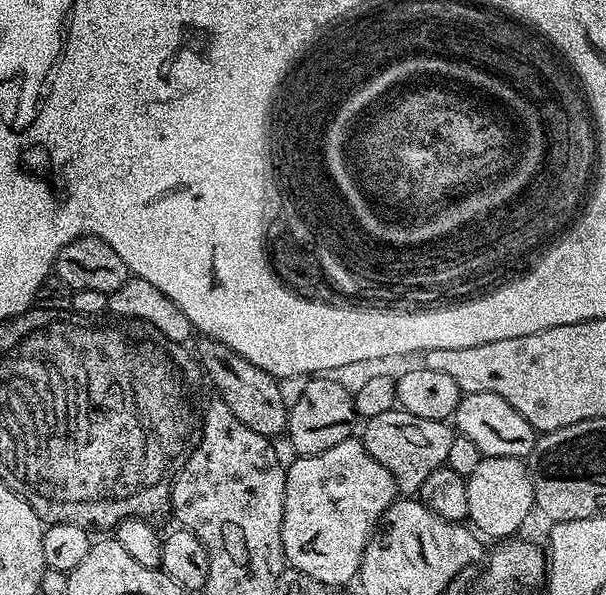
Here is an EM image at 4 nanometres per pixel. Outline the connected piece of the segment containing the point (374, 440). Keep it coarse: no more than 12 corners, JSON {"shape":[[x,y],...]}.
{"shape":[[401,409],[365,420],[366,452],[417,496],[446,466],[449,422]]}

